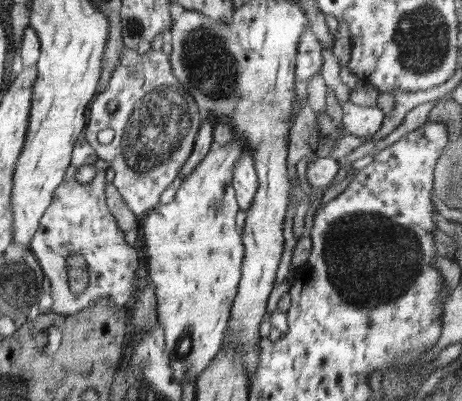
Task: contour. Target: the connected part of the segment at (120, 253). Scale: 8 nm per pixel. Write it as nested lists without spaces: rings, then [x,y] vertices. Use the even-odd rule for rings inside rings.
[[[80,134],[62,183],[54,191],[52,201],[38,223],[38,231],[29,243],[46,279],[50,281],[54,300],[51,311],[57,314],[74,315],[102,297],[111,297],[118,308],[126,309],[126,303],[132,298],[131,289],[137,279],[138,252],[126,243],[124,233],[118,229],[118,223],[108,209],[105,196],[106,171],[96,170],[88,183],[76,180],[76,171],[80,167],[95,165],[98,159],[96,150],[86,140],[85,134]],[[72,254],[82,255],[90,271],[88,288],[79,295],[71,291],[66,272],[66,257]]]

